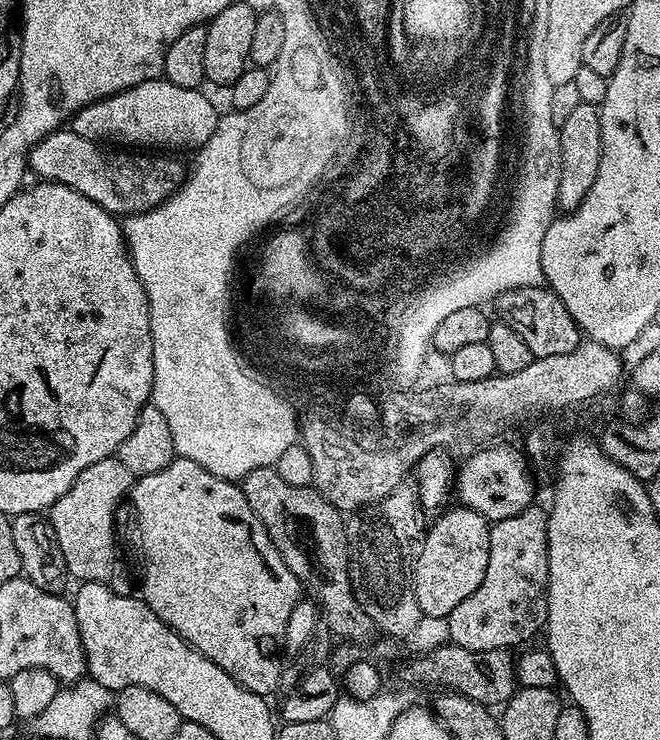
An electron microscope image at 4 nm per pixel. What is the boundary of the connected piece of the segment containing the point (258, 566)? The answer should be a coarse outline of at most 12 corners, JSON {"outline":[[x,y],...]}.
{"outline":[[133,483],[144,603],[254,694],[302,589],[239,483]]}

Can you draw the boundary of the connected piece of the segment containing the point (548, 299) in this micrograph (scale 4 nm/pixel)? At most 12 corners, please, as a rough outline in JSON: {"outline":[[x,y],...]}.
{"outline":[[551,288],[494,300],[533,357],[567,354],[582,333]]}

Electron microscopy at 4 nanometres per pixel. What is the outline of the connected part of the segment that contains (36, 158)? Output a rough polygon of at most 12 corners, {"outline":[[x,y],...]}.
{"outline":[[59,128],[31,175],[120,218],[159,208],[186,176],[164,154]]}

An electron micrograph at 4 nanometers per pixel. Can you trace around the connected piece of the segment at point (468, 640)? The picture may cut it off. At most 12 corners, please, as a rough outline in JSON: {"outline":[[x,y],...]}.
{"outline":[[548,512],[490,527],[482,586],[446,617],[466,650],[527,645],[548,618]]}

